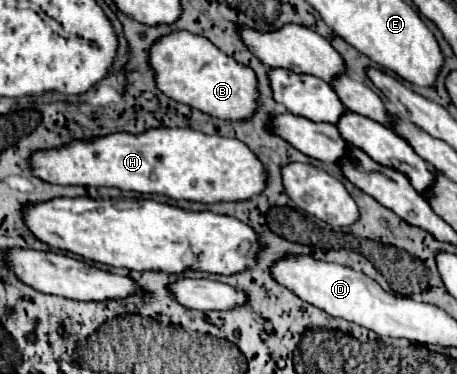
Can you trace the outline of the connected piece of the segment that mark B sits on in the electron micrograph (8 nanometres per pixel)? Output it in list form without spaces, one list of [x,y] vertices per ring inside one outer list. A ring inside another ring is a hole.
[[[186,30],[160,36],[148,50],[148,62],[154,70],[158,90],[176,102],[188,104],[220,120],[244,120],[254,112],[258,102],[254,70],[236,64],[230,56],[224,56],[224,52],[204,36]]]

